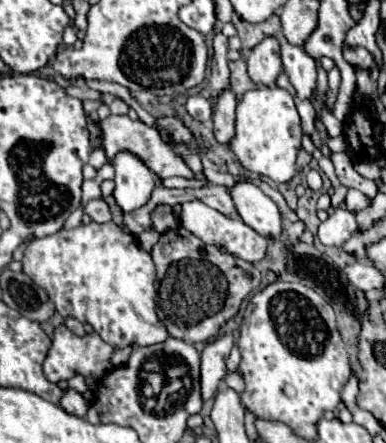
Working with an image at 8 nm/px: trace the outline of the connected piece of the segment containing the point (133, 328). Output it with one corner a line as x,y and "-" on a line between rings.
89,223
79,225
71,231
59,231
51,237
35,239
25,255
23,255
23,273
31,277
37,285
41,285
57,311
63,317
75,317
81,323
89,323
105,343
115,349
131,347
147,347
155,343
163,343
169,333
165,325
157,317
157,291
155,291
155,263
151,261
151,253
143,251
137,239
129,233
123,233
117,223

